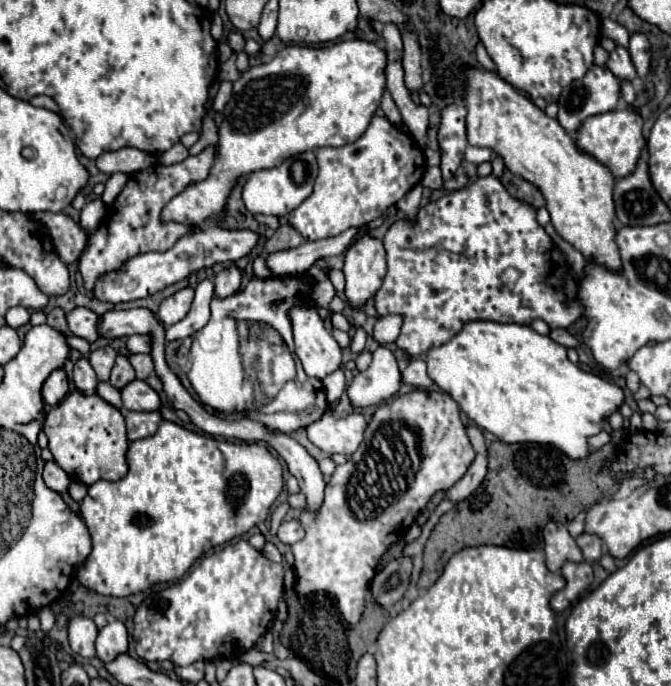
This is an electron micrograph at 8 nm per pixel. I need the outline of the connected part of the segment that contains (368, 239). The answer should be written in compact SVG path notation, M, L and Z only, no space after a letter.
M368 232L358 236L346 250L344 274L348 302L350 306L360 308L376 294L386 274L386 250L382 240L370 236Z

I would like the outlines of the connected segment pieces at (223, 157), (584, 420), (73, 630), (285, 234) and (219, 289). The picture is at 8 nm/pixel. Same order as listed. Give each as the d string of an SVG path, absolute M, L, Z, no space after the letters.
M342 40L332 46L322 48L304 48L304 46L286 46L280 50L270 62L252 66L242 72L240 80L234 82L232 100L226 104L220 128L218 128L218 156L206 180L188 186L182 194L172 198L164 210L162 220L188 222L192 228L204 224L206 220L216 222L224 210L226 198L240 174L274 168L284 158L296 156L306 150L322 148L322 146L344 146L348 142L356 142L360 134L368 128L374 118L382 94L386 90L386 64L388 54L384 48L378 48L368 40Z
M468 322L450 342L428 350L426 354L428 376L436 386L452 396L458 408L480 428L492 432L502 442L538 442L560 448L570 458L588 456L586 438L602 430L602 418L616 412L622 404L622 388L608 380L588 374L572 364L566 348L550 336L542 336L524 324L498 324L498 322Z
M74 616L68 624L68 640L70 640L70 648L80 654L82 658L94 658L96 650L94 650L94 640L96 640L98 628L94 624L92 618L86 616Z
M280 226L276 230L276 234L272 238L268 238L268 242L264 244L266 252L276 252L276 250L288 250L288 248L296 248L304 242L304 238L292 228L292 226Z
M230 266L230 268L220 270L220 272L216 274L216 278L214 278L216 296L220 296L220 298L232 296L234 292L238 292L240 280L242 280L242 272L240 272L236 266Z

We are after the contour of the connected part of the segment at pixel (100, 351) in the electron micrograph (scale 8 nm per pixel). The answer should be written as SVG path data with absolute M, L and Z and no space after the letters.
M108 344L106 346L100 346L100 348L96 348L96 350L90 352L88 360L90 360L92 368L98 374L98 380L108 380L110 370L114 366L114 358L116 358L116 350L112 346L108 346Z

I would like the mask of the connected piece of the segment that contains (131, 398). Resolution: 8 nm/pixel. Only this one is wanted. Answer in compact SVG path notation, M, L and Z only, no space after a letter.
M144 380L128 382L128 386L124 386L124 390L120 390L120 394L122 394L122 406L126 410L150 412L150 410L160 408L158 394Z

